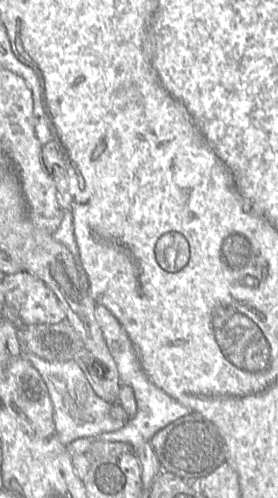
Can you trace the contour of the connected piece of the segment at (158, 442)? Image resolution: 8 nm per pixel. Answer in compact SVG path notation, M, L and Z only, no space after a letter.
M190 413L159 430L150 444L160 462L161 470L186 481L203 477L226 462L226 444L217 427L199 413Z

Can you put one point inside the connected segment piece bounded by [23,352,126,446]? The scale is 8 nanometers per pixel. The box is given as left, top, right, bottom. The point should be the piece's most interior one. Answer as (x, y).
(74, 418)

